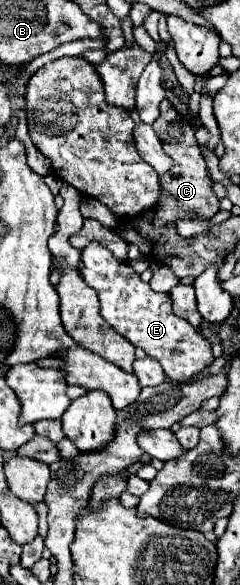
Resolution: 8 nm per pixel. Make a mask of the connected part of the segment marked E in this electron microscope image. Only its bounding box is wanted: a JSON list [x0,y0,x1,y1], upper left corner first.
[78,243,214,381]

